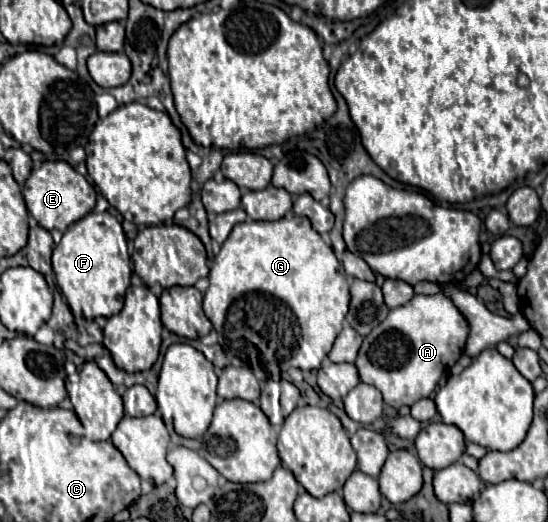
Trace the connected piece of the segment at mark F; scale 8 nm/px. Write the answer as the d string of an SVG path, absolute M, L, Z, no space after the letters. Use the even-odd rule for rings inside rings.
M90 212L74 222L54 248L52 266L56 282L72 312L82 312L84 318L110 318L122 310L124 292L130 286L132 264L122 224L110 212Z

